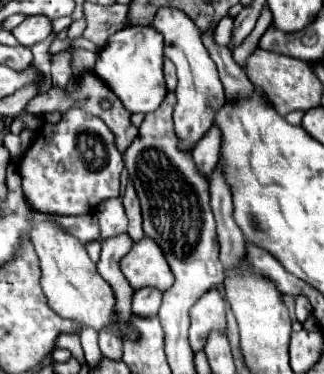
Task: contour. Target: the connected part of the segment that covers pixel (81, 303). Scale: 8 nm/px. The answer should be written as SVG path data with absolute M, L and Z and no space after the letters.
M51 219L31 223L31 243L37 251L41 265L41 287L49 299L49 307L65 317L73 319L85 327L95 327L101 331L105 325L113 321L115 295L109 283L101 279L95 263L89 259L85 245L77 241L77 237L65 233L61 225Z

